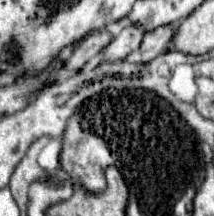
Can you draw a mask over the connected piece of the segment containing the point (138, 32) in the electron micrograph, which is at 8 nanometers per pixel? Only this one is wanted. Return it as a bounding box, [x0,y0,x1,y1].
[102,17,146,62]

